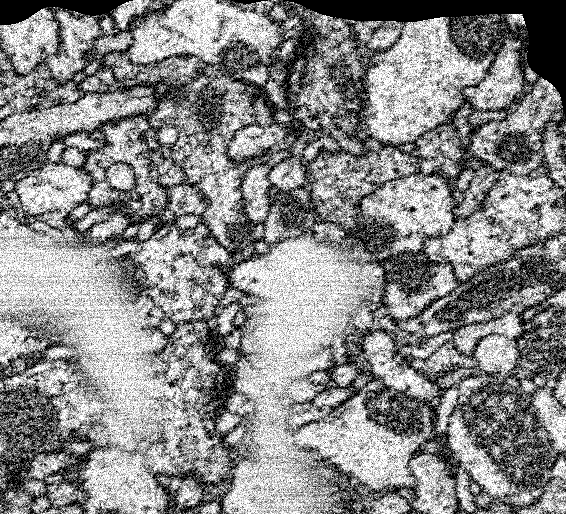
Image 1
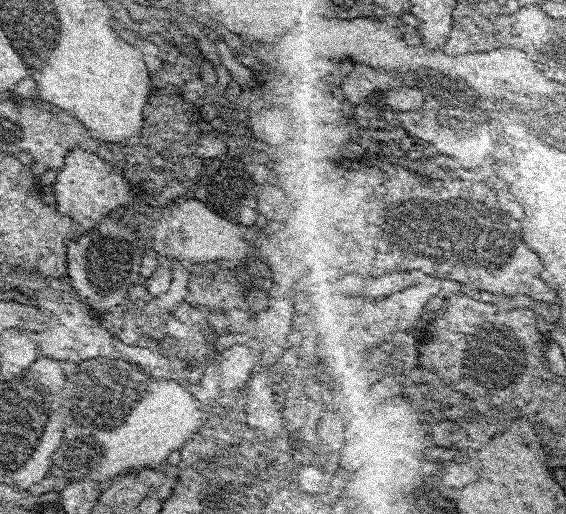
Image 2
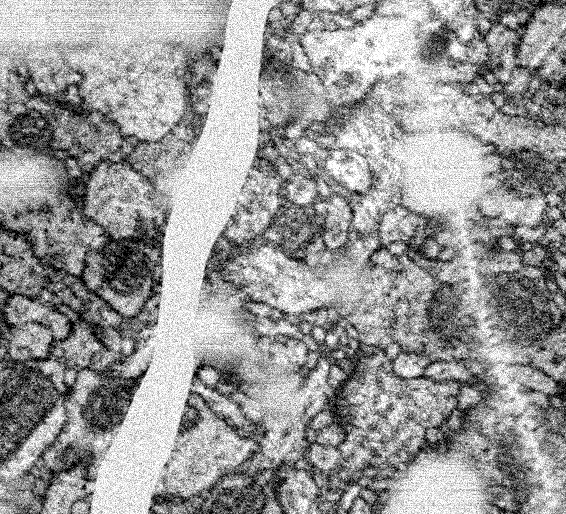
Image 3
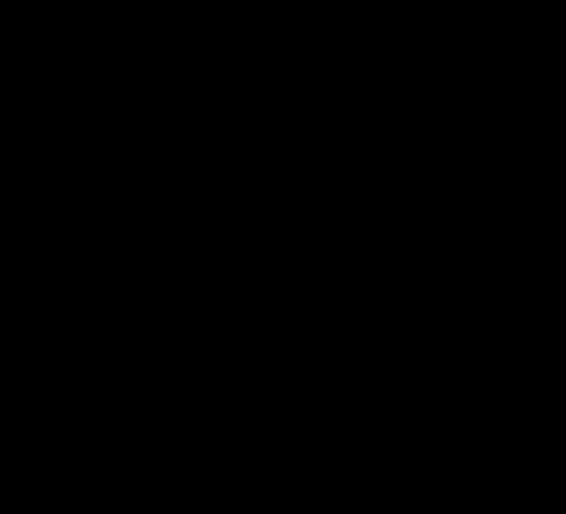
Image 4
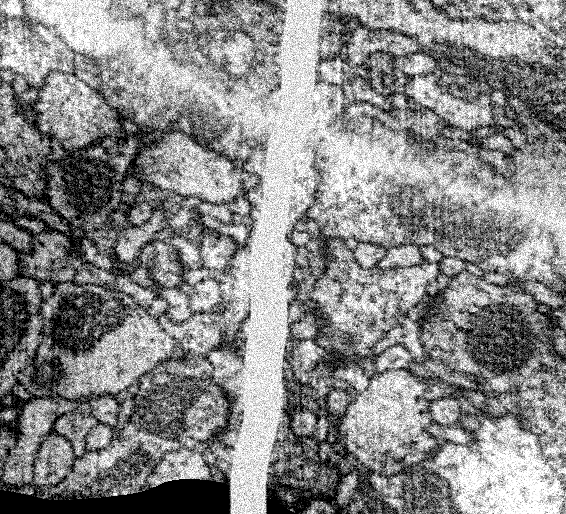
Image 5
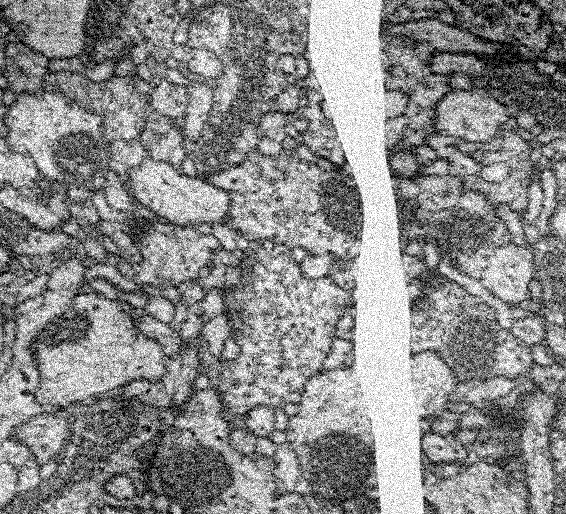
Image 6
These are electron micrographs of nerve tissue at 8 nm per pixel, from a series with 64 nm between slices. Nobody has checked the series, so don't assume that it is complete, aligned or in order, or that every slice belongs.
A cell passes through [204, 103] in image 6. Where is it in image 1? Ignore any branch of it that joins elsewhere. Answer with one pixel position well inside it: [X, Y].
[256, 202]

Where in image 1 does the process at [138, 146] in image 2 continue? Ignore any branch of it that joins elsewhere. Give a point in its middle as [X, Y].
[338, 180]

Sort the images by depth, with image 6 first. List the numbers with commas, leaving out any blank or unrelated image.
6, 1, 3, 5, 2

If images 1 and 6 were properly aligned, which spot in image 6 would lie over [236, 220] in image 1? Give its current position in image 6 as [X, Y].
[214, 144]

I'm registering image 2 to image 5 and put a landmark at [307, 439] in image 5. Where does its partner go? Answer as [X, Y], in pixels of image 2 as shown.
[320, 496]

